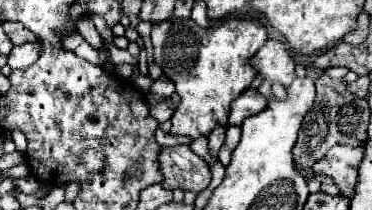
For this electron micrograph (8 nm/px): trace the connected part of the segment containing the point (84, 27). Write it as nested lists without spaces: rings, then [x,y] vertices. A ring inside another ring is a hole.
[[[83,18],[76,23],[77,31],[93,47],[105,47],[93,22],[89,18]]]

